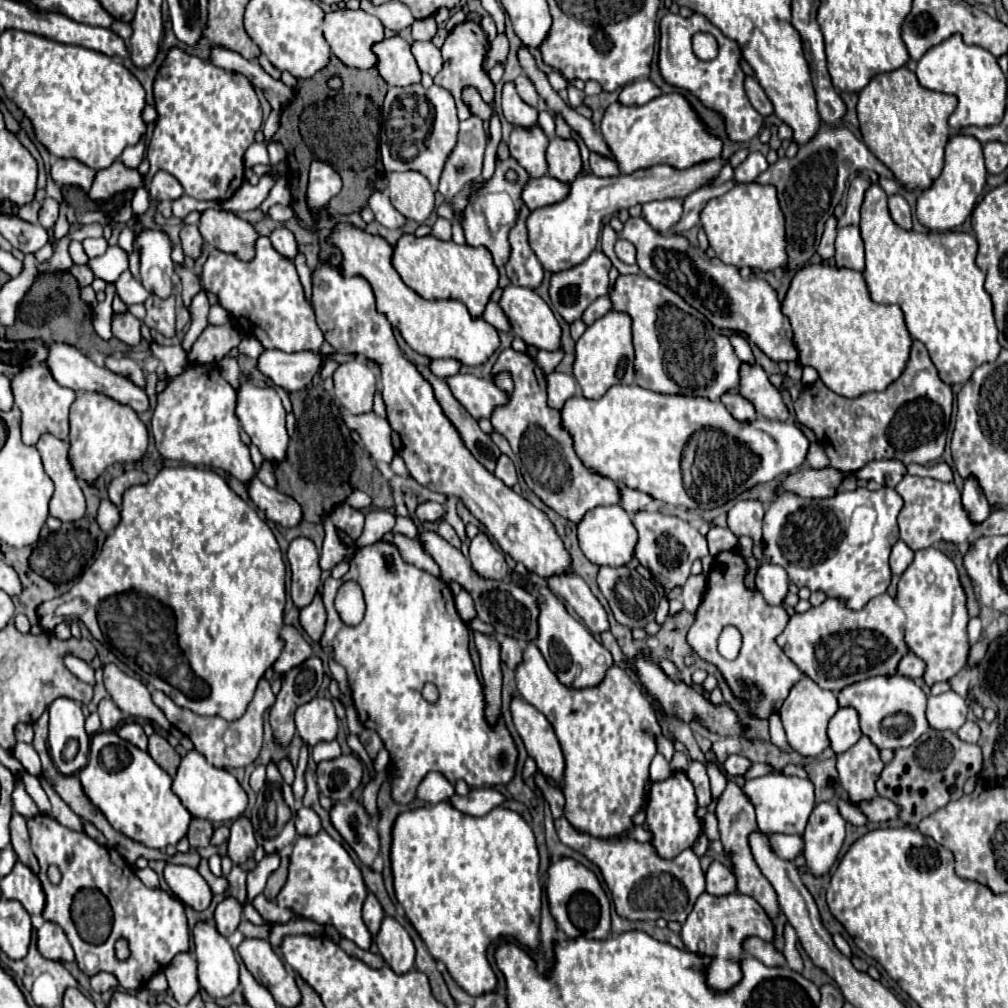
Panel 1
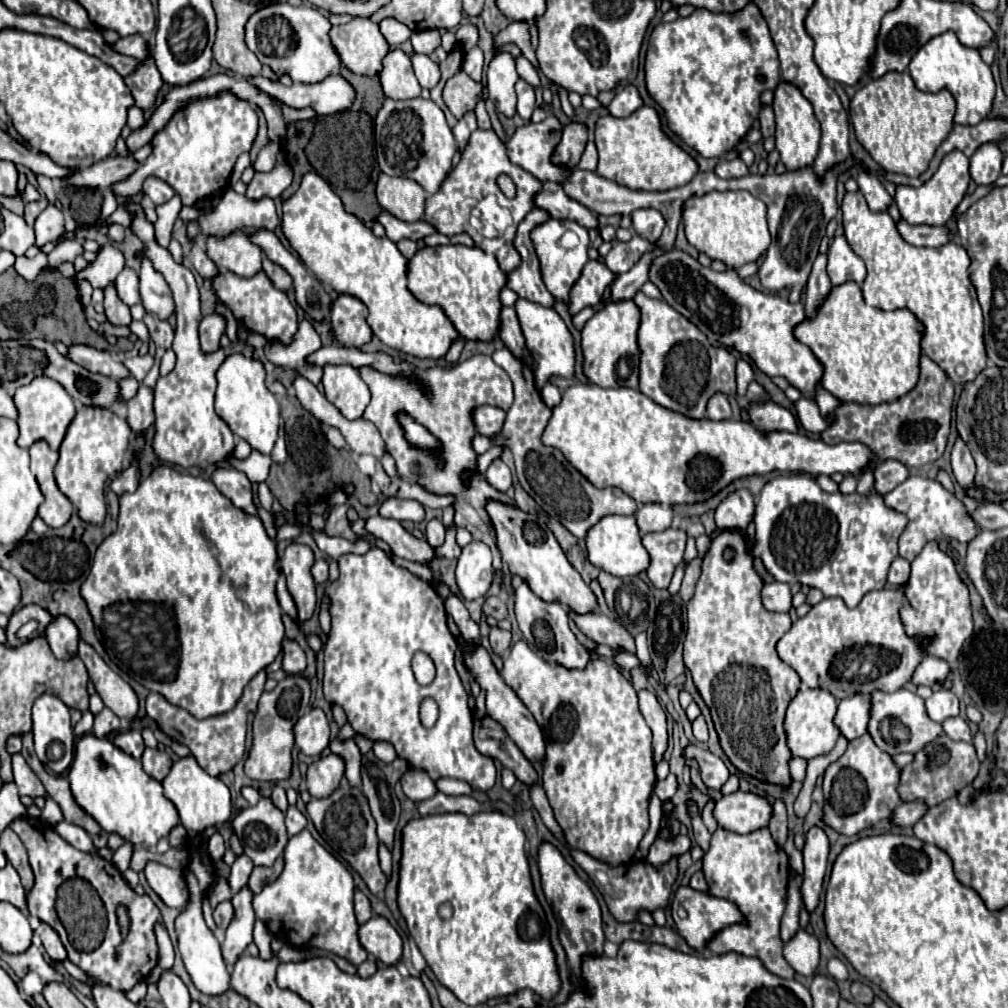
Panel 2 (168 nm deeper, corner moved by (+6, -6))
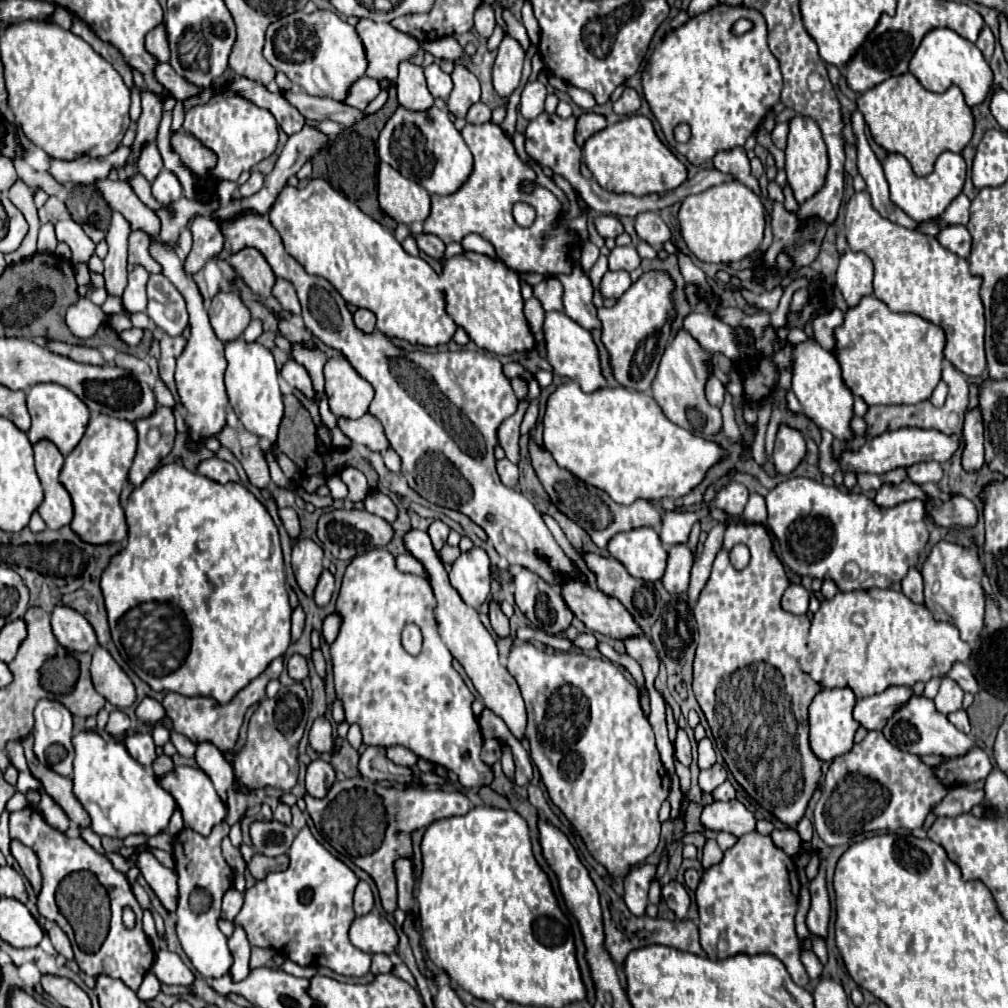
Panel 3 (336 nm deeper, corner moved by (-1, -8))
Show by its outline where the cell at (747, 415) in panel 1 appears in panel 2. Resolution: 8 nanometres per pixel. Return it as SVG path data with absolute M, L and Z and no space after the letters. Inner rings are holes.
M713 394L707 402L707 418L709 420L727 420L731 418L731 406L725 394Z

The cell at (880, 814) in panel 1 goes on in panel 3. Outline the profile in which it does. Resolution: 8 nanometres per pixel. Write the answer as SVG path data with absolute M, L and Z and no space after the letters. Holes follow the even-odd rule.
M950 788L950 792L932 808L934 816L958 816L962 812L970 812L972 806L986 808L984 790L970 790L970 788Z

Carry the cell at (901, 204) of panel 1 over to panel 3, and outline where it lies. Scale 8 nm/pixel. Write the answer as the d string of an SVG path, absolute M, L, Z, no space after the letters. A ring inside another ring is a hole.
M942 226L936 240L962 258L968 258L970 254L970 232L966 226Z

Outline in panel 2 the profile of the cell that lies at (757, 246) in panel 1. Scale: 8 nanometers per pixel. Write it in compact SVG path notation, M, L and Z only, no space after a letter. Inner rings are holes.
M713 190L703 196L691 196L683 204L683 224L691 246L695 246L699 252L705 252L711 260L725 262L733 270L747 262L759 260L771 242L767 230L767 208L747 190Z

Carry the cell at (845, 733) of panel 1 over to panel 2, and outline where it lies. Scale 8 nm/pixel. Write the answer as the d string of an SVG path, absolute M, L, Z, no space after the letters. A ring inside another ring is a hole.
M855 694L851 698L839 700L839 710L835 716L835 724L847 740L859 738L867 732L867 722L871 714L871 696Z

